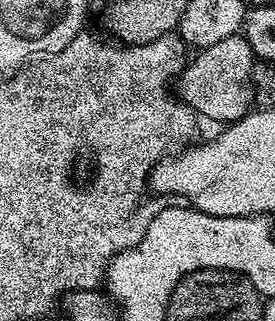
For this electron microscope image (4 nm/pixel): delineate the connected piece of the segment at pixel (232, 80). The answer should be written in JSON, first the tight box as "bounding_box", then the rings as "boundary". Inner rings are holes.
{"bounding_box":[175,35,255,126],"boundary":[[[244,35],[223,38],[215,46],[207,46],[196,53],[181,69],[181,75],[175,81],[176,95],[197,113],[198,117],[209,120],[222,120],[228,126],[235,120],[243,119],[254,107],[253,83],[251,74],[255,57]]]}

